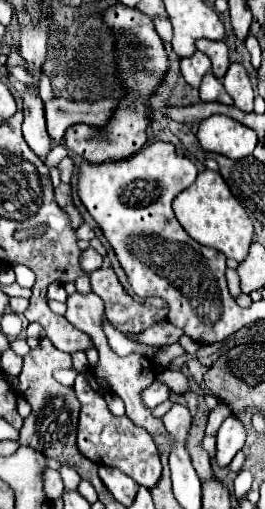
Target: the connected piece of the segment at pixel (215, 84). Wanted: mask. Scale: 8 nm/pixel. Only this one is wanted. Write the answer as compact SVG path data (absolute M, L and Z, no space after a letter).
M211 71L203 77L199 93L201 93L201 101L219 101L219 103L225 103L225 105L233 105L233 101L229 97L229 93L225 91L221 79L217 79Z

